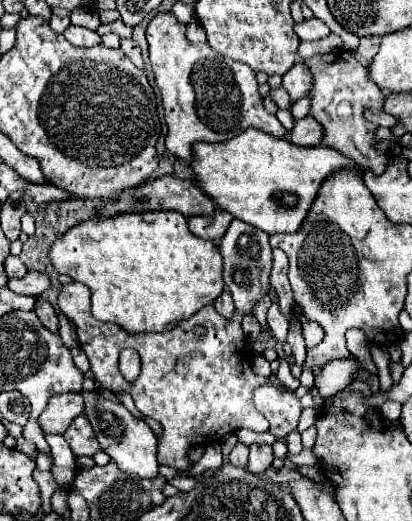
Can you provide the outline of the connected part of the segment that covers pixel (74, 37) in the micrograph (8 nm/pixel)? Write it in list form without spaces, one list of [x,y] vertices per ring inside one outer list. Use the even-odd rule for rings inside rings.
[[[70,25],[64,31],[64,37],[76,47],[94,47],[94,45],[100,43],[100,35],[96,31],[90,31],[90,29],[84,29],[84,27],[76,27],[76,25]]]

